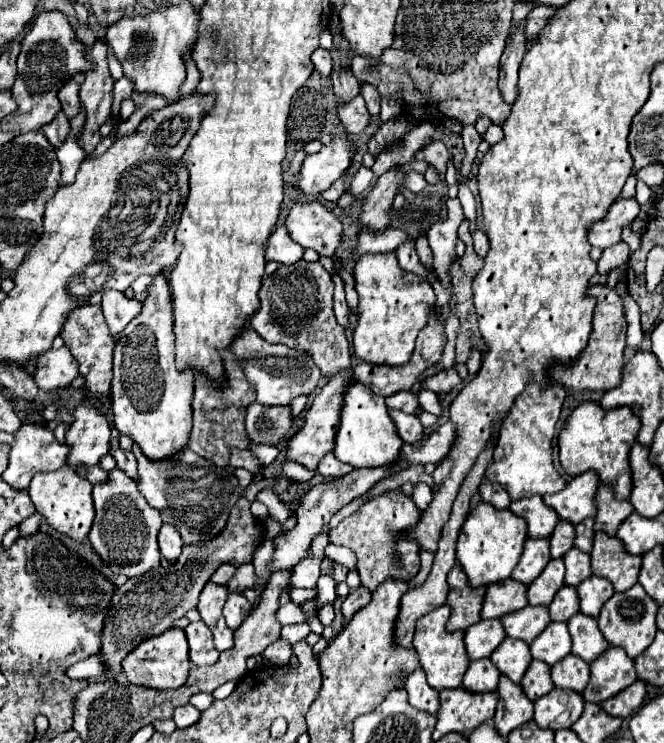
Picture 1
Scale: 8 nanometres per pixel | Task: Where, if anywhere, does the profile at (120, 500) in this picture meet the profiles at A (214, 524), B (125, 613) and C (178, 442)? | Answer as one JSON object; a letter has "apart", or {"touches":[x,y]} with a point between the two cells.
{"A":{"touches":[149,503]},"B":{"touches":[144,572]},"C":"apart"}

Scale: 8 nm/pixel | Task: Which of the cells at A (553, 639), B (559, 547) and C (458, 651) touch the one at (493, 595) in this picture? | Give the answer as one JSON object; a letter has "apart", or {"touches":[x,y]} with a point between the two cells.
{"A":"apart","B":"apart","C":"apart"}

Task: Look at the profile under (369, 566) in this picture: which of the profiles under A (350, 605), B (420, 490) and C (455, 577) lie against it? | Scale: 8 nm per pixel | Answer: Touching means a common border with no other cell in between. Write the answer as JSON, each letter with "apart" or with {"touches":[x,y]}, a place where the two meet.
{"A":{"touches":[367,588]},"B":{"touches":[415,503]},"C":"apart"}

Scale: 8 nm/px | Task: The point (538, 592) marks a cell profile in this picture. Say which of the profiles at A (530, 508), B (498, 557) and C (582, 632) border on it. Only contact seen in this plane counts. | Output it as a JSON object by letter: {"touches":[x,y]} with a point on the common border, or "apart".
{"A":"apart","B":"apart","C":"apart"}

